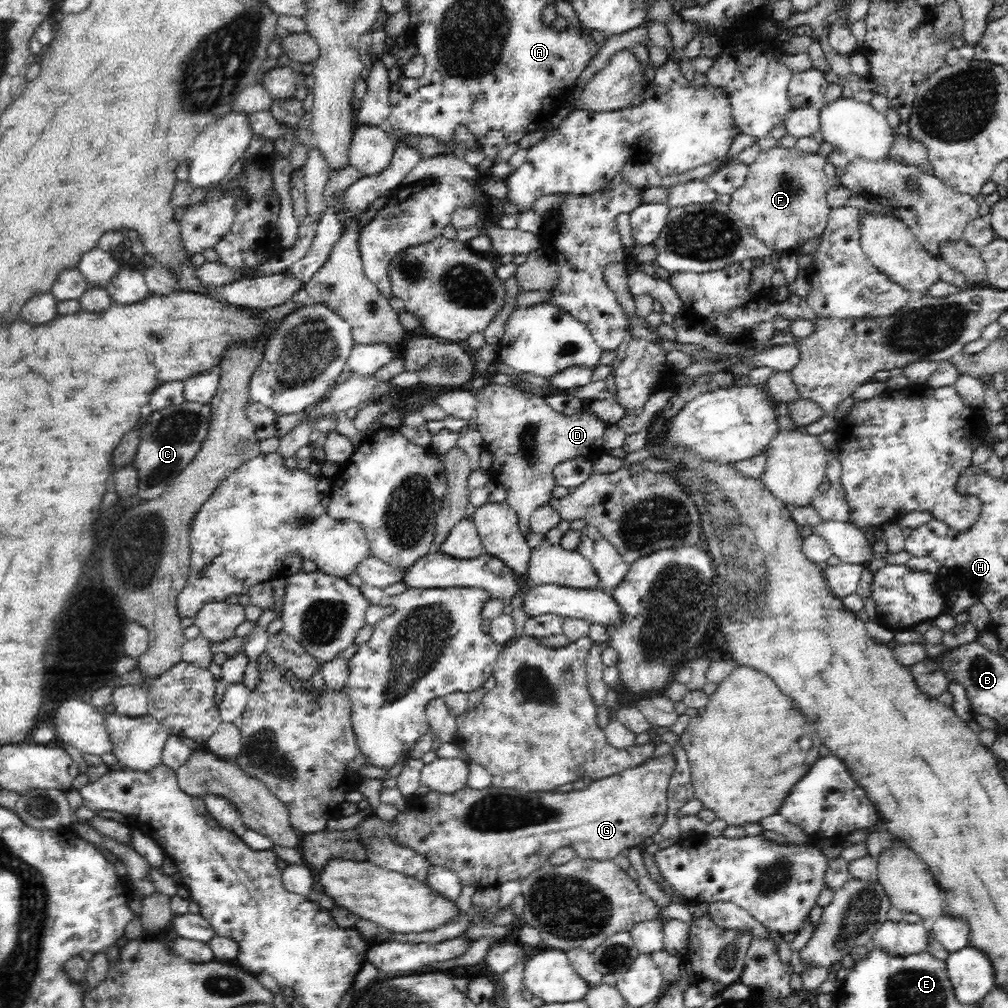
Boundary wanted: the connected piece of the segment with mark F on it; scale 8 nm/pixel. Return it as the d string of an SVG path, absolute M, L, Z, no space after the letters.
M776 145L768 150L761 150L756 162L748 165L749 172L745 184L732 194L729 203L732 214L740 218L750 234L762 240L763 245L775 252L799 251L806 242L820 239L833 210L827 202L828 190L833 185L831 178L826 175L826 164L826 157L818 153L804 154L796 147L783 148Z

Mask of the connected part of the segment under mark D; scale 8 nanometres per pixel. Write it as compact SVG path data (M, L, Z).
M495 383L487 386L478 384L474 388L474 396L478 401L477 430L480 430L480 434L484 436L488 452L494 454L492 476L496 476L496 480L506 486L508 490L506 502L516 510L519 532L522 536L528 537L529 532L532 531L529 525L531 514L553 498L552 490L556 486L554 468L572 458L586 457L594 462L600 456L607 454L604 447L604 432L609 424L599 419L598 413L587 406L587 401L584 401L584 408L577 415L564 415L552 408L543 397L528 394L517 387Z

